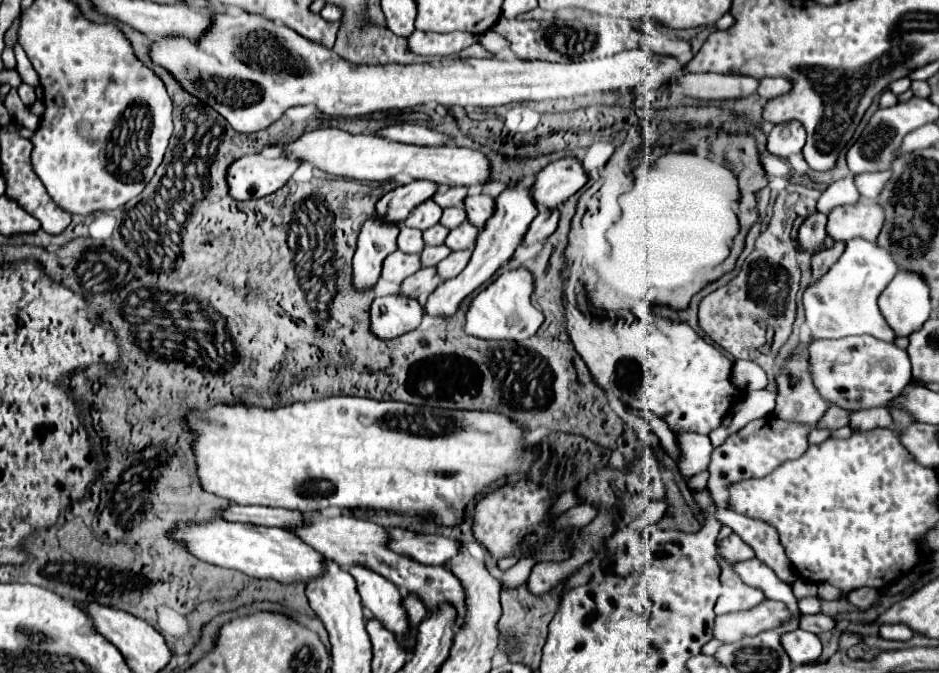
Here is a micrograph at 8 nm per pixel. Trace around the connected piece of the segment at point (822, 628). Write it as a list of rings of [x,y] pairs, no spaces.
[[[815,614],[815,616],[801,616],[801,624],[799,628],[807,630],[807,632],[813,632],[813,634],[821,634],[821,632],[827,632],[835,626],[835,620],[831,616],[825,616],[825,614]]]

